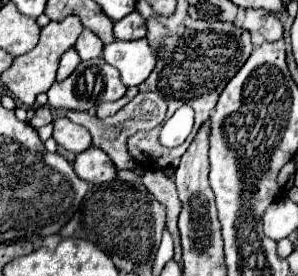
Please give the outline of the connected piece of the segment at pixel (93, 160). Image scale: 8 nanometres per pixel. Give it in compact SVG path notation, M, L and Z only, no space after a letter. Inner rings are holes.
M88 147L86 151L78 153L72 165L74 165L74 171L80 179L84 179L88 183L94 183L94 185L116 179L114 163L98 147Z

